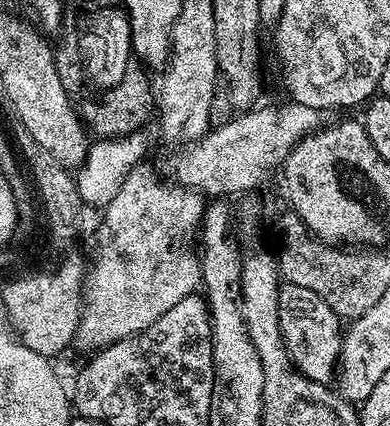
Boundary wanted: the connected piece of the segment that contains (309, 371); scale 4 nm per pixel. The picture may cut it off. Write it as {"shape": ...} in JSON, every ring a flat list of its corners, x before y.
{"shape":[[282,283,279,290,279,330,285,339,293,367,298,372,302,372,307,378,311,378,320,384,329,384,334,379,341,359,343,320,342,317,335,314,335,310,331,310,331,306,327,306,327,302,323,302,323,298,319,298,319,294,315,294,315,290,307,290,304,286]]}

